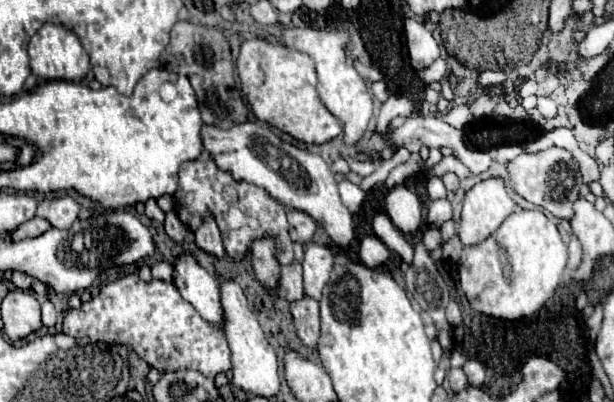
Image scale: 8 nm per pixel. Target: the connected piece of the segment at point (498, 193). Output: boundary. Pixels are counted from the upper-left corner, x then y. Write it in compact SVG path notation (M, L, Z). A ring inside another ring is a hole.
M488 178L472 186L464 196L460 240L474 246L498 230L498 226L518 210L518 204L506 192L502 178Z

